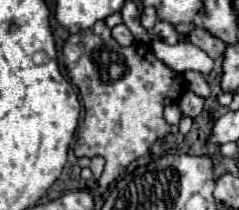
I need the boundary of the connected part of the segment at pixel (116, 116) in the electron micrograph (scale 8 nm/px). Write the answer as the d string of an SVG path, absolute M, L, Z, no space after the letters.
M97 22L89 30L69 36L63 46L63 64L67 68L71 82L79 88L79 94L81 94L81 100L85 106L85 120L83 120L83 126L81 126L77 142L75 142L75 156L77 158L103 156L105 170L103 170L103 176L99 178L99 186L107 188L133 160L149 154L149 148L155 140L169 134L171 126L163 118L163 108L167 104L177 102L177 98L181 100L181 96L187 88L185 78L181 72L175 72L169 66L165 66L155 56L151 46L143 46L143 44L131 44L127 48L119 46L113 40L111 30L107 28L105 22Z

